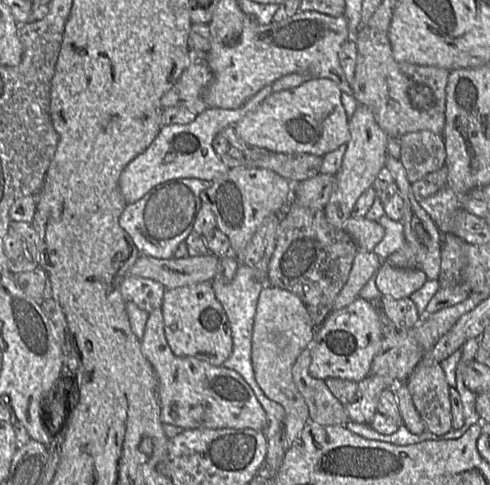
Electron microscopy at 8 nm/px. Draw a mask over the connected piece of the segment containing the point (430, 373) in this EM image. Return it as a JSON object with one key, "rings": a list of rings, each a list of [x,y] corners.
{"rings":[[[440,363],[418,365],[405,385],[427,431],[442,435],[453,428],[450,385]]]}

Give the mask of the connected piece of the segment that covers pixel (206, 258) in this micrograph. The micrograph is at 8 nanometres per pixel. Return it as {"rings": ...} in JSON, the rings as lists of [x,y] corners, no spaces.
{"rings":[[[208,253],[194,257],[173,257],[158,259],[139,255],[128,270],[128,275],[150,278],[166,289],[173,289],[204,281],[212,281],[219,263],[219,257]]]}

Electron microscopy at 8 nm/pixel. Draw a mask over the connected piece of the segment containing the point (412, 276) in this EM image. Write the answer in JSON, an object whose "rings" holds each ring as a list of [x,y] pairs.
{"rings":[[[383,262],[375,273],[375,283],[382,295],[396,299],[409,298],[428,280],[421,269],[397,268]]]}

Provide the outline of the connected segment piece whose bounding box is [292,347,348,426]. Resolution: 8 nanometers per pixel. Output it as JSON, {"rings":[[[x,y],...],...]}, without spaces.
{"rings":[[[308,347],[301,352],[292,367],[294,383],[308,406],[310,423],[323,426],[346,424],[348,417],[345,405],[331,393],[325,380],[310,375],[310,363]]]}

